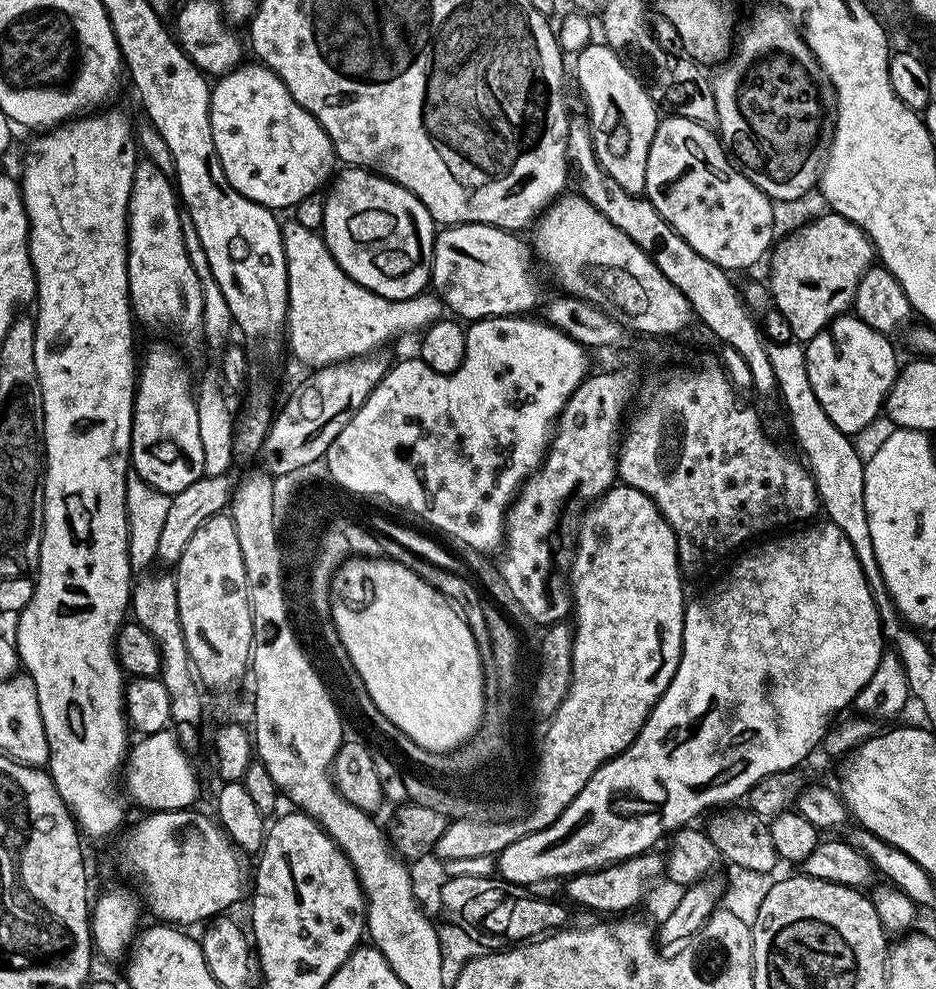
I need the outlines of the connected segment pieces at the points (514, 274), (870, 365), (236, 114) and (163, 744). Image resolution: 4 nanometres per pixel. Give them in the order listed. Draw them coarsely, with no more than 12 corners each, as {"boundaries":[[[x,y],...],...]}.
{"boundaries":[[[493,224],[437,231],[430,284],[464,322],[541,303],[533,253]],[[835,316],[804,348],[810,385],[848,437],[896,381],[885,333]],[[265,64],[211,85],[230,186],[292,210],[338,164]],[[172,730],[141,735],[122,768],[148,812],[192,808],[193,761]]]}

